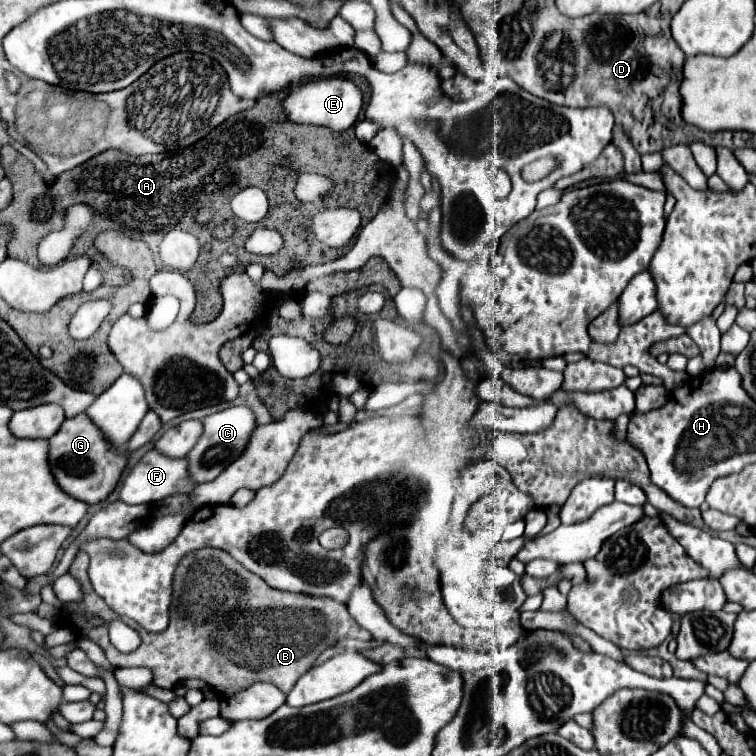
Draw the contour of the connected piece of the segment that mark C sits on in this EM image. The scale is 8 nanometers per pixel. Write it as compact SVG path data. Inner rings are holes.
M238 405L238 407L228 407L224 411L218 411L214 415L208 415L204 419L204 437L194 445L192 453L188 453L190 461L190 473L196 483L206 483L216 479L248 445L252 431L258 427L256 415L250 407Z

